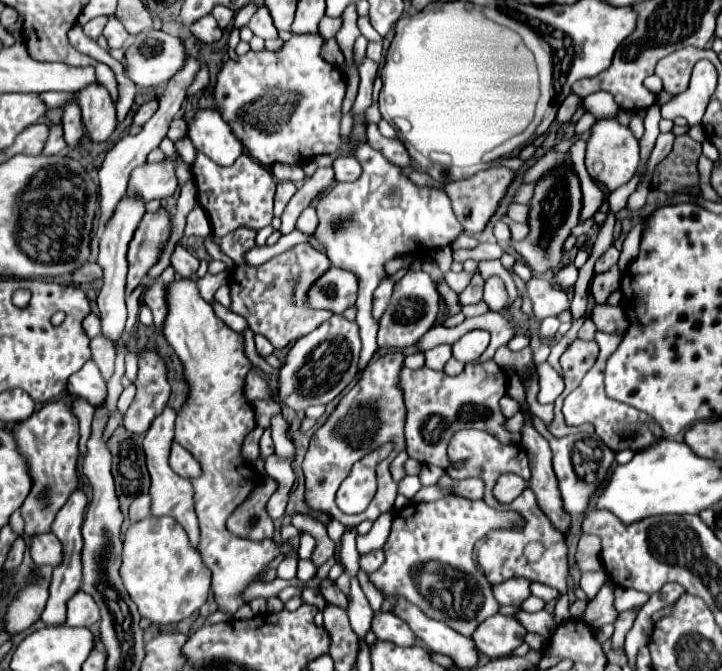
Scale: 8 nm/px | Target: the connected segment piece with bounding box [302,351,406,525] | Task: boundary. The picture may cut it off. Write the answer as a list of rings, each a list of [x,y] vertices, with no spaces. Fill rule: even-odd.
[[[388,353],[380,357],[374,363],[368,363],[364,369],[362,381],[358,381],[348,395],[342,397],[340,405],[334,409],[334,413],[328,417],[328,421],[316,429],[310,449],[304,459],[304,477],[306,477],[306,503],[314,511],[328,513],[330,517],[338,519],[342,525],[358,525],[366,519],[376,521],[378,515],[386,513],[392,509],[394,499],[396,499],[396,481],[390,475],[390,463],[396,457],[396,449],[404,449],[404,421],[406,421],[406,407],[402,399],[402,391],[396,387],[398,373],[402,369],[404,355],[402,353]],[[384,443],[394,443],[396,449],[376,465],[376,495],[368,509],[360,515],[346,515],[336,507],[334,495],[338,491],[338,485],[346,479],[350,467],[364,457],[368,451],[384,445]]]

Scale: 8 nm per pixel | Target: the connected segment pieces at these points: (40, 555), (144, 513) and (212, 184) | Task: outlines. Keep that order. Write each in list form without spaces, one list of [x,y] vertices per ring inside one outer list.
[[[54,533],[36,535],[30,545],[30,553],[36,565],[52,565],[58,567],[62,563],[62,543]]]
[[[148,495],[136,497],[130,505],[130,521],[136,523],[140,519],[146,519],[148,515],[150,515],[150,497]]]
[[[198,153],[196,167],[192,167],[192,175],[198,187],[198,203],[210,217],[212,231],[216,237],[224,237],[238,227],[262,229],[272,221],[272,199],[276,191],[276,181],[266,167],[242,155],[234,165],[220,167],[212,163],[206,155]]]

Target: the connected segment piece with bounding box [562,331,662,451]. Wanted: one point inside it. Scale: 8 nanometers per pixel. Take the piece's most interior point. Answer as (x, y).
(619, 426)

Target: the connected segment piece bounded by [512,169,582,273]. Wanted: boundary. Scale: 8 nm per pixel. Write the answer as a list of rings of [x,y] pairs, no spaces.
[[[556,169],[556,175],[544,177],[534,191],[534,197],[530,201],[530,235],[524,241],[512,241],[512,247],[516,253],[526,259],[530,269],[534,273],[548,273],[560,269],[560,257],[562,257],[562,243],[570,235],[570,229],[578,225],[578,215],[582,209],[582,193],[580,193],[580,181],[574,171]]]

